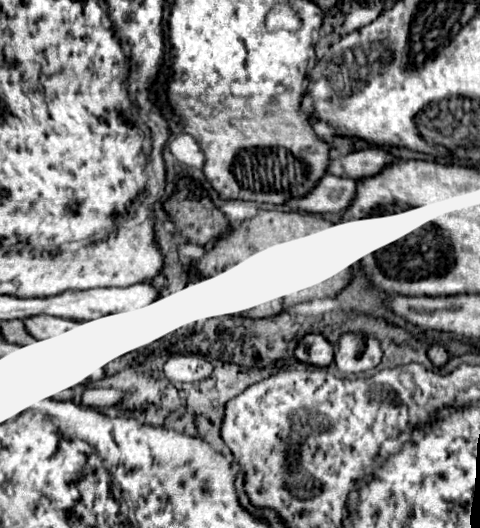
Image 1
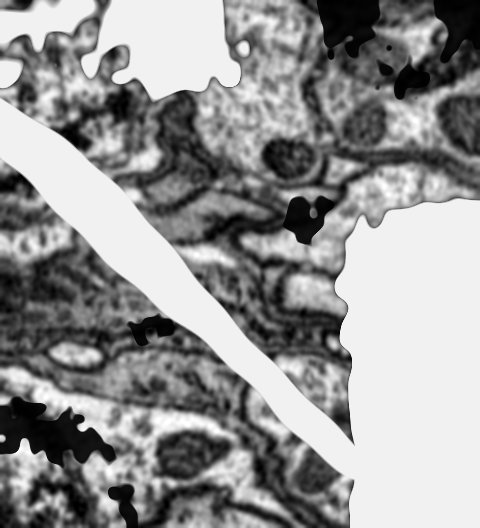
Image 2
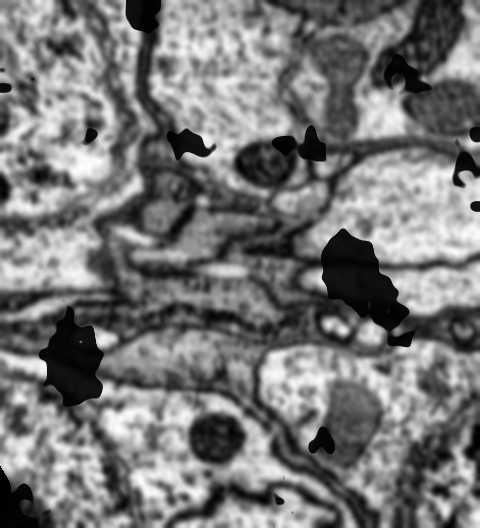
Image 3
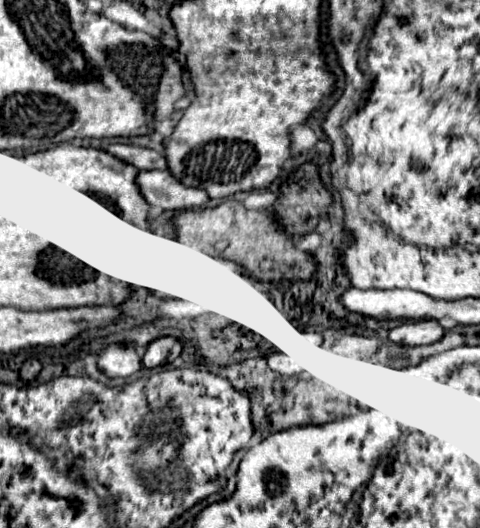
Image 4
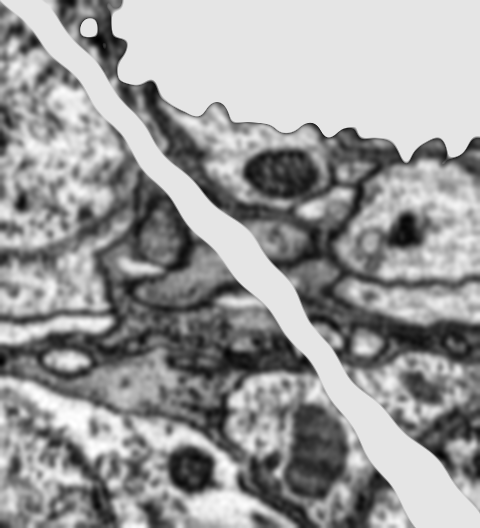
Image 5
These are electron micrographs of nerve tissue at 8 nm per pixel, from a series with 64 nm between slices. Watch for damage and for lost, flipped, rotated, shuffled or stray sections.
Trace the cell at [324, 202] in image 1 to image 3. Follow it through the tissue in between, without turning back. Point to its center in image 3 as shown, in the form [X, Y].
[315, 196]

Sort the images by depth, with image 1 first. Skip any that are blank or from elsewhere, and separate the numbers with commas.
1, 4, 5, 3, 2

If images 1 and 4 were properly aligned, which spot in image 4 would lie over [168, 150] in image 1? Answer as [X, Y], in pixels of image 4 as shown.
[317, 140]

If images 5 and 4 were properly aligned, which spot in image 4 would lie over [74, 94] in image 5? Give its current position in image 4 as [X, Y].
[407, 62]

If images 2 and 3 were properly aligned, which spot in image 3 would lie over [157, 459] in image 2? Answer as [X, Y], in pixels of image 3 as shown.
[190, 440]

